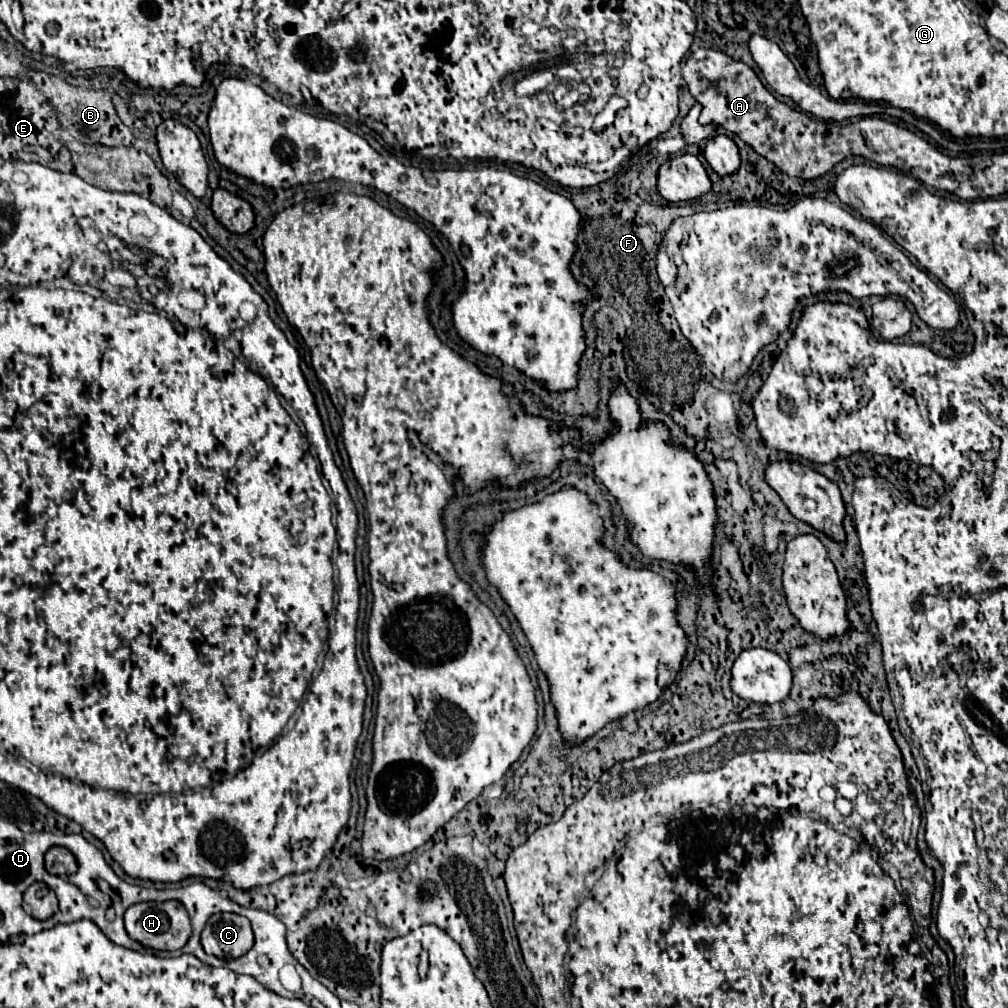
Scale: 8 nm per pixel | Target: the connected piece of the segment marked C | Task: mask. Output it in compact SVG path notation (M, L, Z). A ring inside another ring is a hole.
M235 913L211 915L201 933L201 945L207 955L237 959L253 947L251 923L247 917Z

